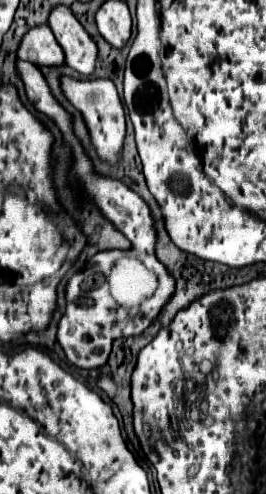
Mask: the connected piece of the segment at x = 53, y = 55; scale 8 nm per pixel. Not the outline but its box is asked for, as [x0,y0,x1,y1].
[18,24,64,66]

